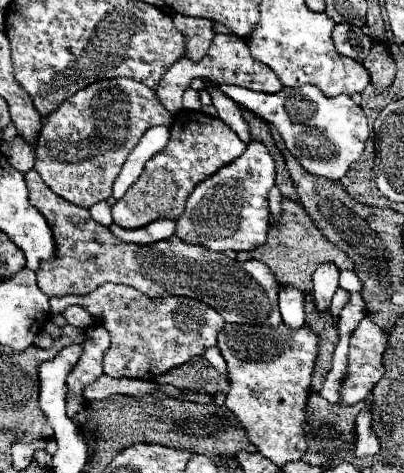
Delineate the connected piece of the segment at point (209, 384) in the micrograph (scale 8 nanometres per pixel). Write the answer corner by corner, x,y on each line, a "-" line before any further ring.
194,356
188,362
168,370
166,374
160,374
156,382
174,384
182,390
202,390
208,394
228,390
228,380
222,374
218,374
218,370
204,356

